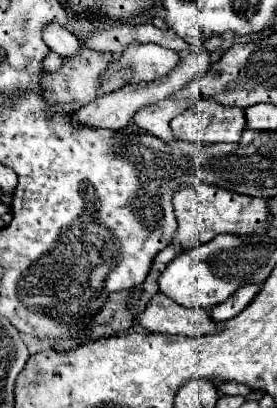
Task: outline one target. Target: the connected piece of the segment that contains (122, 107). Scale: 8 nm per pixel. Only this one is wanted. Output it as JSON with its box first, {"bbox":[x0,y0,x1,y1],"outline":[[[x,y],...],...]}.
{"bbox":[73,51,215,129],"outline":[[[197,51],[197,53],[189,53],[187,57],[183,57],[179,61],[179,65],[165,77],[149,81],[149,83],[137,83],[137,85],[125,85],[113,93],[105,93],[101,97],[97,97],[93,103],[81,107],[79,111],[73,113],[73,121],[81,123],[81,125],[91,125],[91,127],[105,127],[105,129],[125,129],[125,127],[133,127],[133,115],[135,111],[139,111],[145,105],[157,103],[161,99],[171,97],[173,93],[177,93],[179,89],[183,89],[183,85],[187,85],[187,81],[191,81],[191,77],[199,77],[207,71],[209,65],[213,65],[215,57],[209,51]]]}

